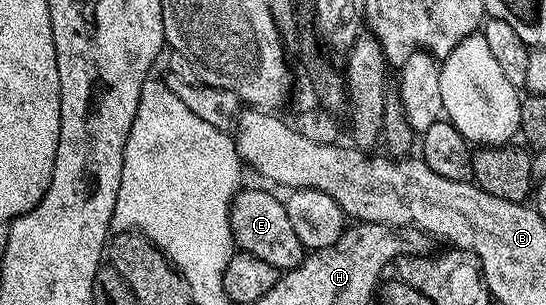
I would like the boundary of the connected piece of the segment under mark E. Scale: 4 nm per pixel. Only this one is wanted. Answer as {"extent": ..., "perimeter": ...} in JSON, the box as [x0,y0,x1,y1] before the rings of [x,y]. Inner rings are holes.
{"extent":[229,187,303,271],"perimeter":[[[241,187],[234,192],[229,202],[229,226],[233,232],[233,244],[240,252],[255,255],[279,271],[294,269],[301,262],[303,246],[299,243],[299,235],[295,235],[291,227],[291,219],[287,219],[282,198],[272,197],[268,193],[270,190],[265,189]]]}

